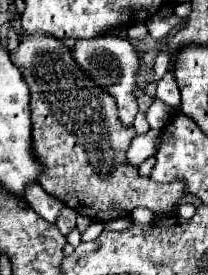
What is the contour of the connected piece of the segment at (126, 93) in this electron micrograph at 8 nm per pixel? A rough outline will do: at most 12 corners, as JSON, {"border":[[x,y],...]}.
{"border":[[128,38],[76,40],[72,58],[114,96],[122,124],[134,96],[144,52]]}

